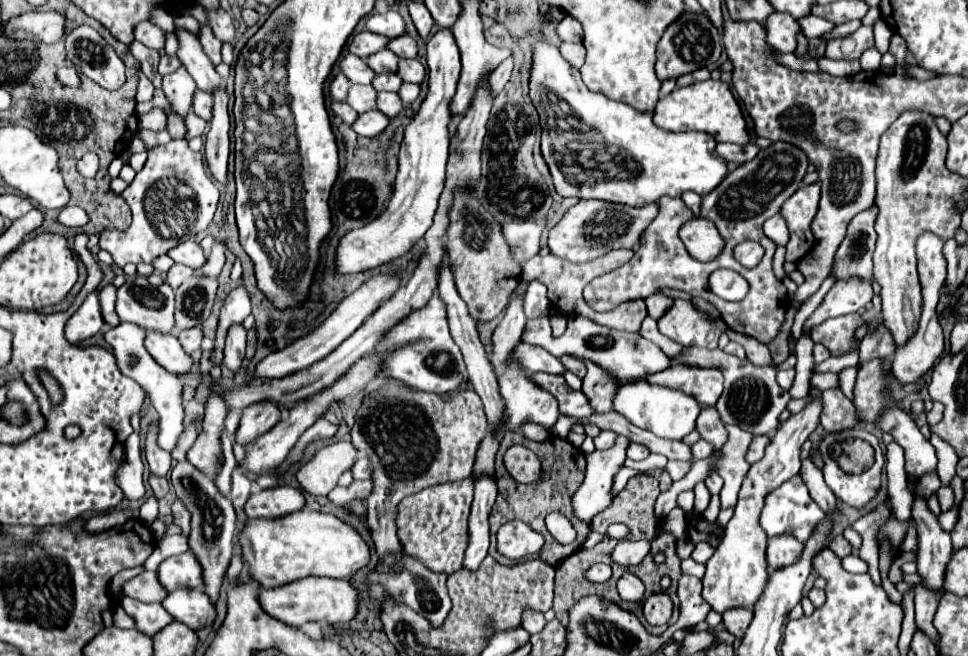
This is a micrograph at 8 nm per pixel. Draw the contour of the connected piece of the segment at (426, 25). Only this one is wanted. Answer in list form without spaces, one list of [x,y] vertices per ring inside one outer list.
[[[412,1],[408,7],[410,7],[410,15],[412,15],[414,27],[418,29],[420,37],[422,37],[422,39],[428,39],[430,29],[432,29],[432,25],[434,25],[432,15],[428,13],[428,9],[424,7],[424,3],[422,3],[422,1]]]

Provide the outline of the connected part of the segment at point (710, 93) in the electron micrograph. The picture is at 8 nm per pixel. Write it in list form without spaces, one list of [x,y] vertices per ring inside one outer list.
[[[702,81],[692,83],[688,87],[674,89],[670,95],[662,97],[654,109],[654,123],[666,131],[706,131],[716,137],[716,141],[730,143],[750,143],[750,133],[746,127],[746,119],[742,115],[740,103],[732,95],[732,89],[724,81]]]

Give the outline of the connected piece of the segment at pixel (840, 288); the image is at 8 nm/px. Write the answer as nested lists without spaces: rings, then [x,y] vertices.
[[[858,279],[846,281],[846,283],[834,283],[834,287],[826,293],[820,307],[808,317],[808,321],[802,327],[804,335],[812,333],[814,325],[820,325],[824,319],[856,313],[872,299],[872,285],[862,283]]]

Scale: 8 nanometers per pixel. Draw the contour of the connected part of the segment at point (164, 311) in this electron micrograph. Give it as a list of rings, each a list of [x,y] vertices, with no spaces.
[[[138,275],[118,287],[116,313],[120,321],[136,323],[148,331],[174,333],[174,289],[162,283],[160,289]]]

